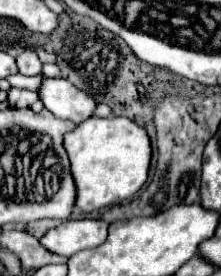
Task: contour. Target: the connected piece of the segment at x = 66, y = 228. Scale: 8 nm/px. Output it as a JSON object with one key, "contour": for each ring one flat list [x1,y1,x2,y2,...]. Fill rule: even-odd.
{"contour":[[68,220,52,230,48,230,40,244,50,250,52,254,60,256,72,256,80,250,96,248,106,240,108,224,102,220]]}

